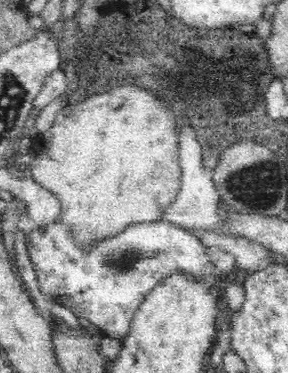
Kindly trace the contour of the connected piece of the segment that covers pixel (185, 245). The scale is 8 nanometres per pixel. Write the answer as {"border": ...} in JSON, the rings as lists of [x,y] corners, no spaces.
{"border":[[[56,220],[53,223],[50,223],[47,226],[45,233],[40,233],[40,231],[36,231],[36,227],[31,226],[29,230],[31,233],[29,234],[27,248],[29,248],[29,256],[36,275],[38,276],[38,285],[40,286],[40,290],[42,290],[44,294],[50,294],[56,303],[69,308],[78,318],[86,318],[86,320],[89,320],[94,324],[94,328],[100,331],[103,336],[110,339],[124,340],[124,338],[128,336],[130,324],[134,318],[136,309],[140,306],[140,303],[146,298],[146,295],[149,292],[152,292],[158,285],[164,284],[164,280],[166,280],[166,278],[170,278],[172,274],[181,274],[181,276],[185,276],[185,278],[189,278],[189,280],[194,280],[197,284],[203,282],[207,288],[214,288],[214,285],[216,284],[216,275],[213,273],[213,264],[211,264],[211,258],[209,257],[209,247],[199,240],[192,231],[176,226],[167,220],[130,225],[124,232],[118,233],[118,236],[98,241],[97,245],[92,247],[89,251],[82,251],[82,247],[78,247],[78,245],[76,245],[76,241],[74,241],[72,233],[68,231],[68,227],[66,227],[66,225],[62,224],[62,221]]]}

